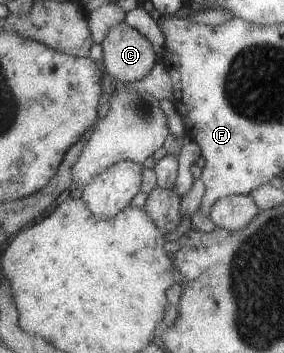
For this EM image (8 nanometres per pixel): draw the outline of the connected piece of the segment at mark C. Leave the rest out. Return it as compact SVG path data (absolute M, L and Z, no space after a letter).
M125 21L111 27L101 45L105 49L104 70L119 83L145 77L157 63L151 40Z

